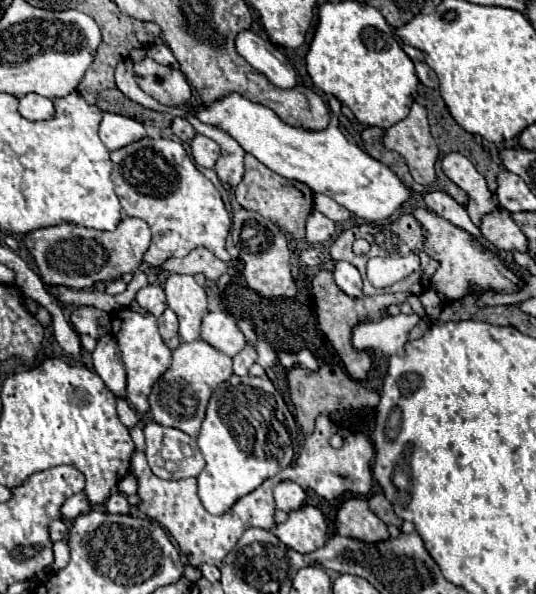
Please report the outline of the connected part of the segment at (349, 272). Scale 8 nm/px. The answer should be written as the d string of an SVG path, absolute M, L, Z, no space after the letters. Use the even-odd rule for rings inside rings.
M340 261L338 265L340 265L340 269L336 269L336 273L334 273L336 285L338 285L348 297L362 299L362 297L364 297L364 293L362 293L362 277L360 277L358 269L356 269L354 265L348 265L346 261Z

